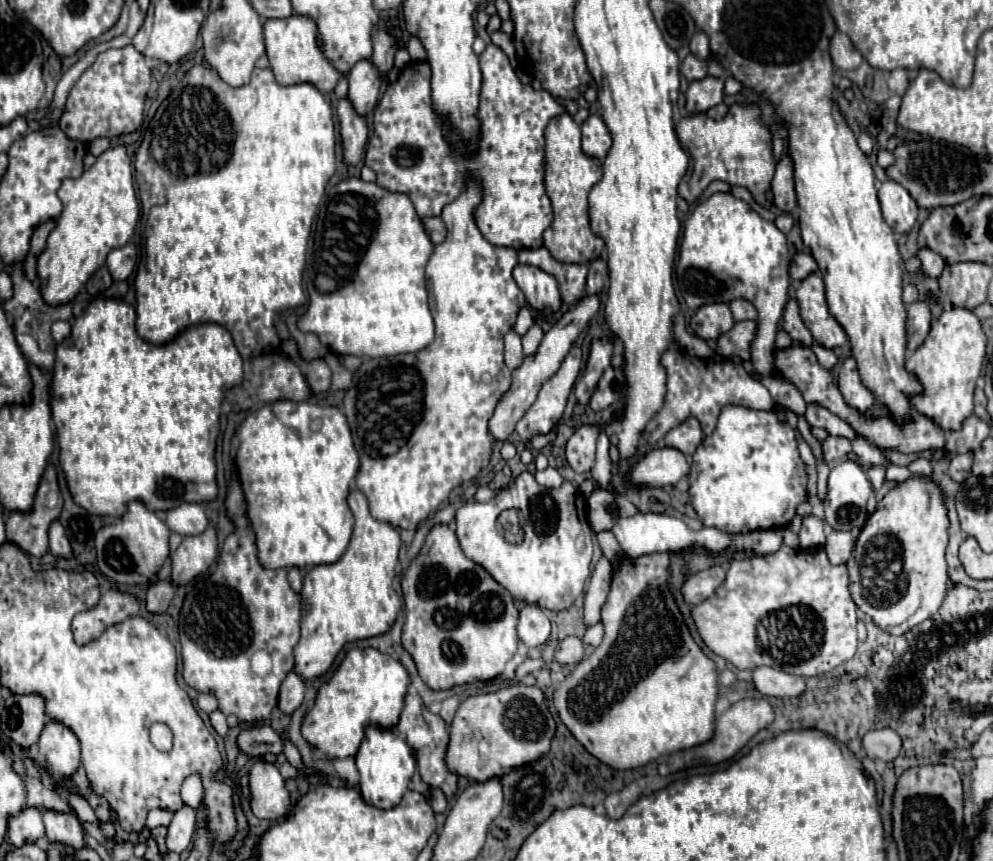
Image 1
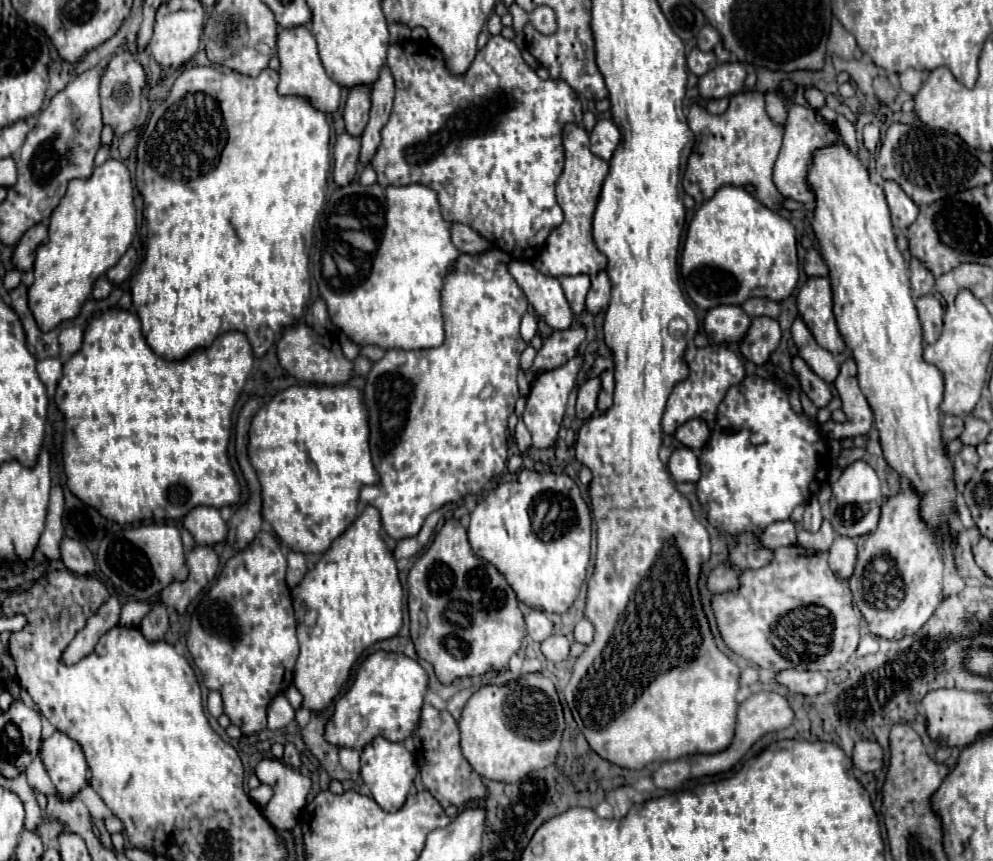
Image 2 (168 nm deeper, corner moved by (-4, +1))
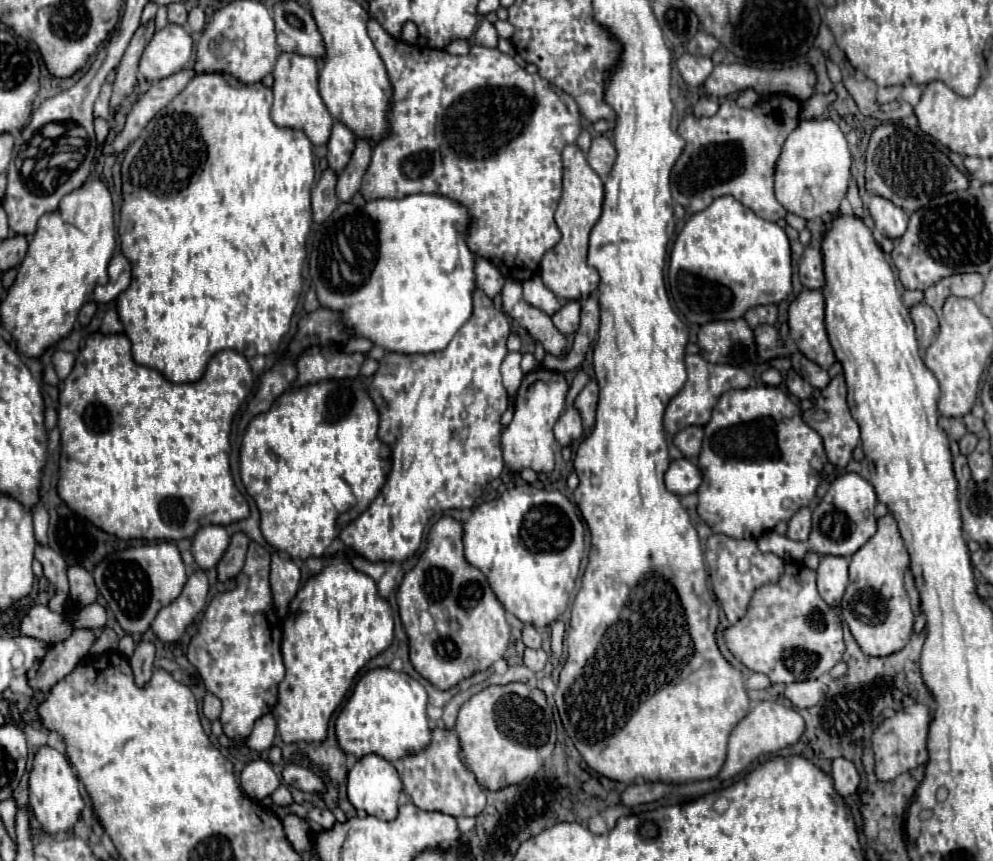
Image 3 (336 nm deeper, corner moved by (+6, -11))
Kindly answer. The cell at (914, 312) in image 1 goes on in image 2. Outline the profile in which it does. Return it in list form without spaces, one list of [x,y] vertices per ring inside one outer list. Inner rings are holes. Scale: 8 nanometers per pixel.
[[[928,294],[916,300],[916,308],[924,330],[924,342],[926,344],[936,342],[936,338],[942,334],[942,316],[944,316],[940,302]]]

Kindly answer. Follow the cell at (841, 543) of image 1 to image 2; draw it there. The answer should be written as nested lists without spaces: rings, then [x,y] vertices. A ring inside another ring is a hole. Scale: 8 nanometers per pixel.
[[[836,536],[830,548],[830,566],[838,578],[848,580],[856,564],[856,542],[852,538]]]

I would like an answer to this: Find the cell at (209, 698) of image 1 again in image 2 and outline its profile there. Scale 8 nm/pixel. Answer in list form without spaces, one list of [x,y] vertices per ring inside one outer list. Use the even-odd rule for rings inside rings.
[[[210,692],[206,704],[208,704],[208,710],[214,718],[218,718],[222,714],[222,696],[220,696],[220,692]]]

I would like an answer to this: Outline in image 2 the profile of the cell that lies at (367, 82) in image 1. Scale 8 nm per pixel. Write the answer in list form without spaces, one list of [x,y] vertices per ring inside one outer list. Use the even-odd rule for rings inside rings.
[[[368,86],[352,88],[344,106],[346,132],[358,138],[368,122],[368,112],[370,112],[370,88]]]

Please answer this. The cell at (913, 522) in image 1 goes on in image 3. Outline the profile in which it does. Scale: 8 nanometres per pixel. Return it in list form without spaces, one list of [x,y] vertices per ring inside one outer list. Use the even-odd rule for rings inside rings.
[[[894,516],[878,518],[878,532],[850,558],[850,584],[840,608],[864,654],[890,656],[908,644],[914,632],[914,614],[920,614],[920,592]]]

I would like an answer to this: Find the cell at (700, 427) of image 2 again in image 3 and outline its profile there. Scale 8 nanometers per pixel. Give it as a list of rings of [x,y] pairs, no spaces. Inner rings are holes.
[[[688,426],[688,428],[680,430],[674,436],[674,444],[678,446],[678,450],[686,458],[698,456],[700,454],[700,446],[702,446],[702,428],[700,426]]]

